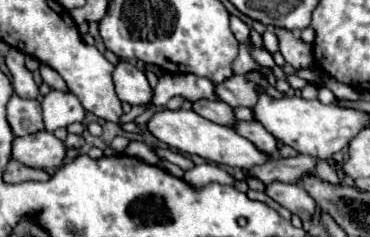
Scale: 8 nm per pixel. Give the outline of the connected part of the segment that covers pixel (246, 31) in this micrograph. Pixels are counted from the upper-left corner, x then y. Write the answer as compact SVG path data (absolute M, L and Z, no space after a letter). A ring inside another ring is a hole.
M232 16L232 18L230 18L230 28L232 28L232 32L234 32L234 36L236 36L238 42L250 44L250 28L248 28L240 18Z

